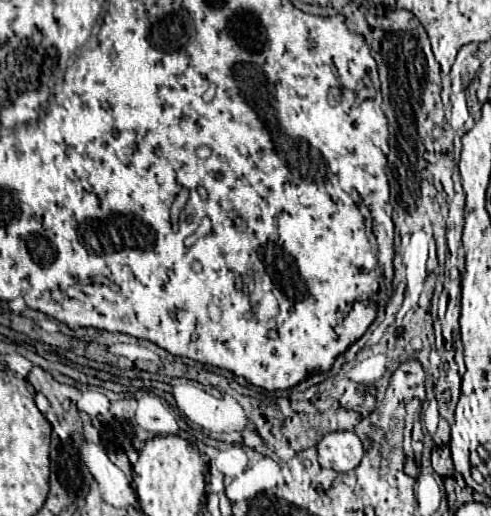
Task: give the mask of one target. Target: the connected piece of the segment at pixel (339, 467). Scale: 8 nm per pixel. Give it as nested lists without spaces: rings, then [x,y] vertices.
[[[336,431],[318,443],[318,461],[332,471],[352,471],[360,465],[364,455],[362,441],[352,431]]]

